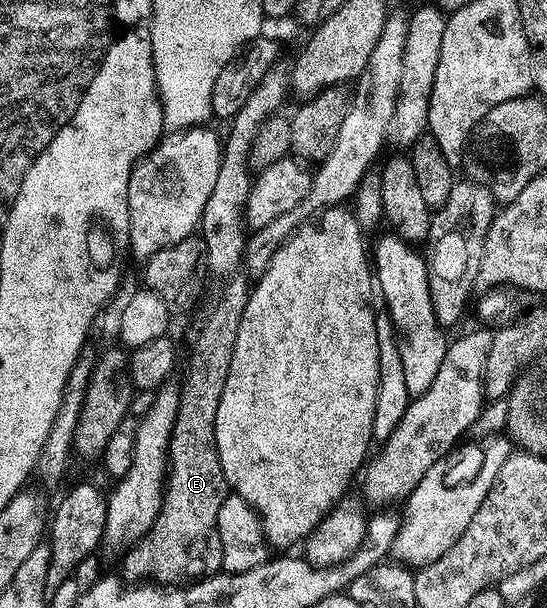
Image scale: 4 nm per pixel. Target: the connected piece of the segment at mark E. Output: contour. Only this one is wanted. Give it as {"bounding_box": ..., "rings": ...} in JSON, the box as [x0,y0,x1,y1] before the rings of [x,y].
{"bounding_box":[120,66,291,586],"rings":[[[275,66],[263,74],[259,86],[251,90],[251,98],[243,102],[239,114],[235,114],[228,121],[229,137],[226,135],[221,149],[219,175],[211,198],[207,198],[207,206],[203,206],[203,214],[199,225],[199,235],[205,241],[205,263],[208,271],[217,276],[229,276],[221,284],[217,297],[209,304],[209,309],[201,316],[201,325],[189,344],[189,361],[184,361],[185,377],[181,380],[181,388],[177,392],[177,413],[175,426],[171,430],[169,443],[169,464],[165,493],[161,502],[161,509],[151,527],[132,545],[133,548],[125,556],[120,571],[124,579],[129,582],[156,582],[166,586],[181,586],[186,582],[196,581],[198,578],[216,576],[222,571],[223,542],[219,542],[219,506],[223,506],[225,497],[230,495],[229,483],[225,480],[223,466],[219,462],[217,443],[215,442],[215,410],[219,410],[219,398],[223,394],[223,382],[227,382],[227,370],[231,362],[231,354],[235,346],[235,338],[239,334],[239,322],[245,309],[247,284],[241,276],[233,276],[237,267],[242,267],[247,253],[247,223],[245,207],[253,190],[254,173],[251,171],[249,155],[253,150],[253,143],[261,128],[272,116],[278,115],[285,104],[285,99],[291,96],[291,76],[285,73],[281,66]]]}

